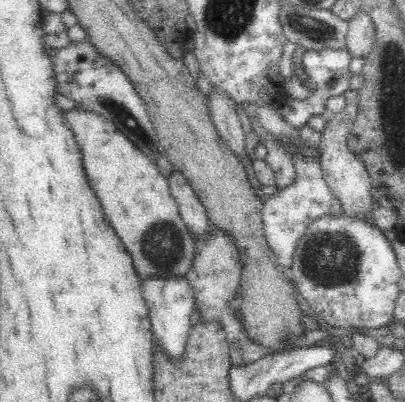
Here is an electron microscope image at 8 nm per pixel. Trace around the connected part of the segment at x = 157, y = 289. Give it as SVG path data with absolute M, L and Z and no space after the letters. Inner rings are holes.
M147 276L141 279L142 296L148 309L154 343L163 348L163 352L176 360L185 351L185 344L191 329L191 313L195 308L193 288L186 276Z

